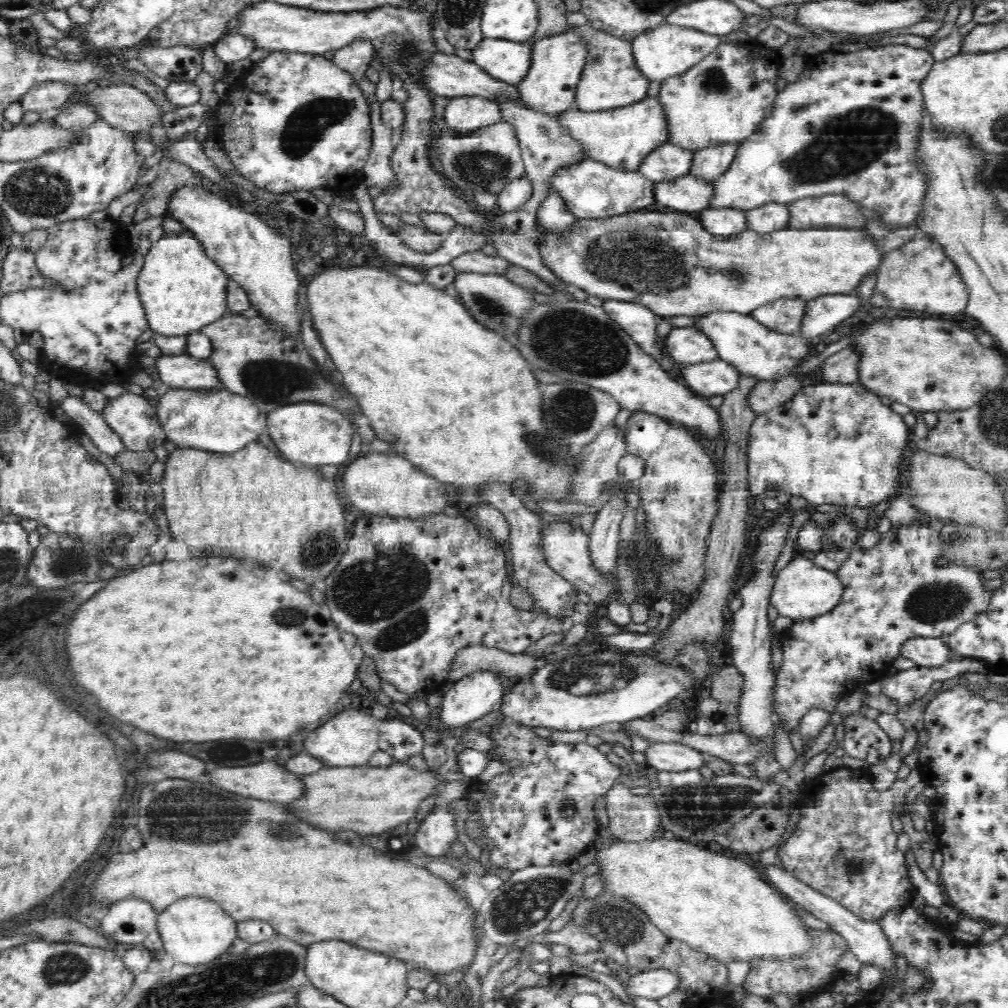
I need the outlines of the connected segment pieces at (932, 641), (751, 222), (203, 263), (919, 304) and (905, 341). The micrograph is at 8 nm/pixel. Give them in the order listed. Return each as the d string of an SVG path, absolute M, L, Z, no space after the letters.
M913 638L904 643L899 656L914 661L917 666L937 667L953 655L945 638Z
M770 202L746 211L747 229L758 231L760 234L780 230L788 226L789 220L788 203Z
M191 231L164 234L151 244L137 278L137 290L144 303L149 328L158 334L184 336L216 322L228 314L226 287L229 280L229 275L206 254L205 247Z
M929 238L912 239L908 244L883 257L876 270L877 284L870 296L873 306L891 306L895 309L912 309L930 314L958 314L966 308L966 286L958 269L951 264L942 248Z
M896 318L892 322L874 322L864 334L856 338L856 346L862 354L860 383L877 395L888 396L893 401L906 404L914 411L952 412L968 410L978 404L988 390L996 390L1006 380L1004 358L1007 356L994 347L984 347L968 330L956 328L952 322L938 318Z

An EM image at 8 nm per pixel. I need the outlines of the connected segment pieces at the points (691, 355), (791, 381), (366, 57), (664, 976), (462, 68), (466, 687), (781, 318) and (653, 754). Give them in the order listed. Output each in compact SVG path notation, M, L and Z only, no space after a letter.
M694 327L673 328L666 336L669 354L688 366L719 358L712 339Z
M793 374L773 381L760 380L747 394L746 402L757 416L770 413L788 402L802 387L802 382Z
M354 41L335 50L332 59L334 64L354 78L357 86L362 89L362 92L364 91L364 95L370 102L374 101L377 88L376 81L367 76L371 71L372 54L374 54L374 45L370 44L370 41Z
M665 969L642 971L636 976L631 976L630 980L623 981L627 994L650 1000L664 998L680 986L682 986L682 978L678 972Z
M445 53L432 56L432 62L427 68L422 70L422 75L426 82L426 89L436 96L452 97L471 97L479 96L489 98L490 100L500 100L502 102L513 102L513 104L528 106L528 103L522 99L522 94L518 84L504 83L502 80L494 79L482 70L477 63L462 59L455 54L446 55Z
M480 671L447 685L443 690L443 700L434 718L442 726L454 728L474 722L485 714L499 708L504 698L504 676L500 673Z
M794 295L791 298L778 298L753 310L750 315L762 326L772 327L780 332L797 333L805 316L808 299Z
M651 743L643 753L646 756L646 767L668 772L699 769L705 765L706 759L701 751L680 743Z

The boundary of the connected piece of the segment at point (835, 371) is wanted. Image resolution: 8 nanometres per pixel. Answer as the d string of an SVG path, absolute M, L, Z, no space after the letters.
M842 349L829 356L821 372L826 382L854 383L858 380L858 357L852 349Z

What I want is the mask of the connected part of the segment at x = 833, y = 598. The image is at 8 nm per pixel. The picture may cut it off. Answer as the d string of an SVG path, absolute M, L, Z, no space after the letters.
M797 554L788 566L777 573L769 604L777 608L780 616L797 621L829 613L834 606L840 604L843 590L844 583L836 571L830 572L820 568L810 558L803 558Z

